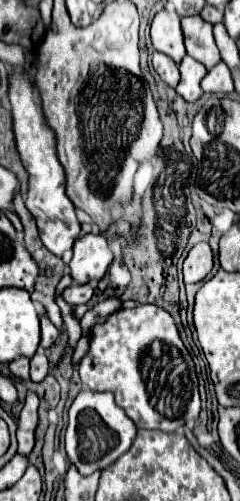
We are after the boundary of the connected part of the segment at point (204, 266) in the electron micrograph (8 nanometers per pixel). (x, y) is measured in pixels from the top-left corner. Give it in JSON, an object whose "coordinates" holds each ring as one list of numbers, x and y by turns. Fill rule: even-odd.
{"coordinates":[[198,243,184,259,184,283,198,283,212,271,212,251,208,243]]}

